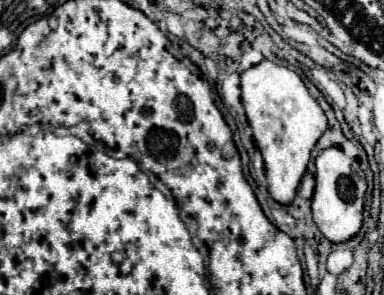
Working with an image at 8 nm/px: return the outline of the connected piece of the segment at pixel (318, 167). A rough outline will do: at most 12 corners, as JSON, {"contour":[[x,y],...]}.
{"contour":[[348,139],[315,158],[313,220],[331,242],[363,224],[367,182]]}

